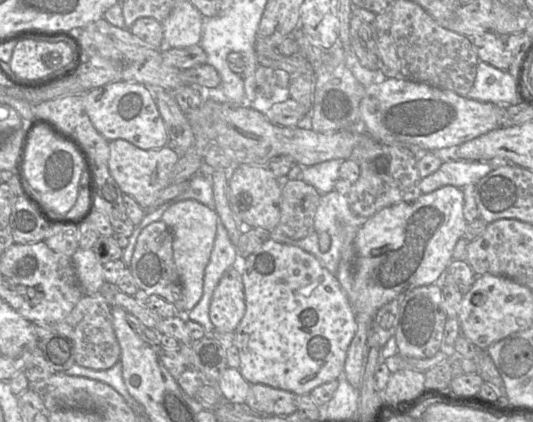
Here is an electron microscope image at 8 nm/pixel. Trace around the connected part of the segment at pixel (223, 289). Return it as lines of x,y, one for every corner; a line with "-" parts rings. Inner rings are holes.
228,268
213,291
209,317
215,329
234,331
245,313
245,293
242,275

